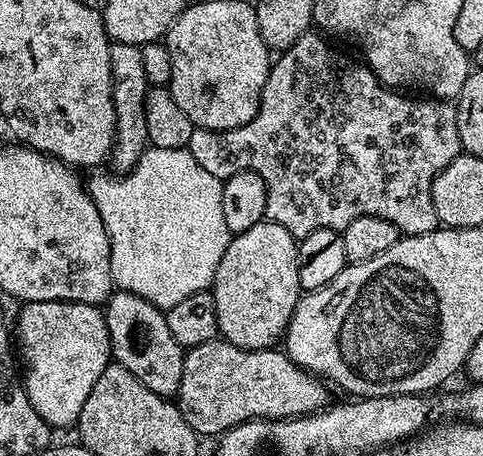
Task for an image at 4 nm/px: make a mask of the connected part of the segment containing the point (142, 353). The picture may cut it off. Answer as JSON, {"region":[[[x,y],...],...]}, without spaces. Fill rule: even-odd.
{"region":[[[124,291],[114,292],[103,309],[107,331],[110,335],[110,351],[116,364],[127,367],[143,387],[151,387],[160,397],[172,398],[179,391],[183,379],[183,363],[186,350],[175,343],[167,327],[162,310],[156,309],[139,295]]]}

